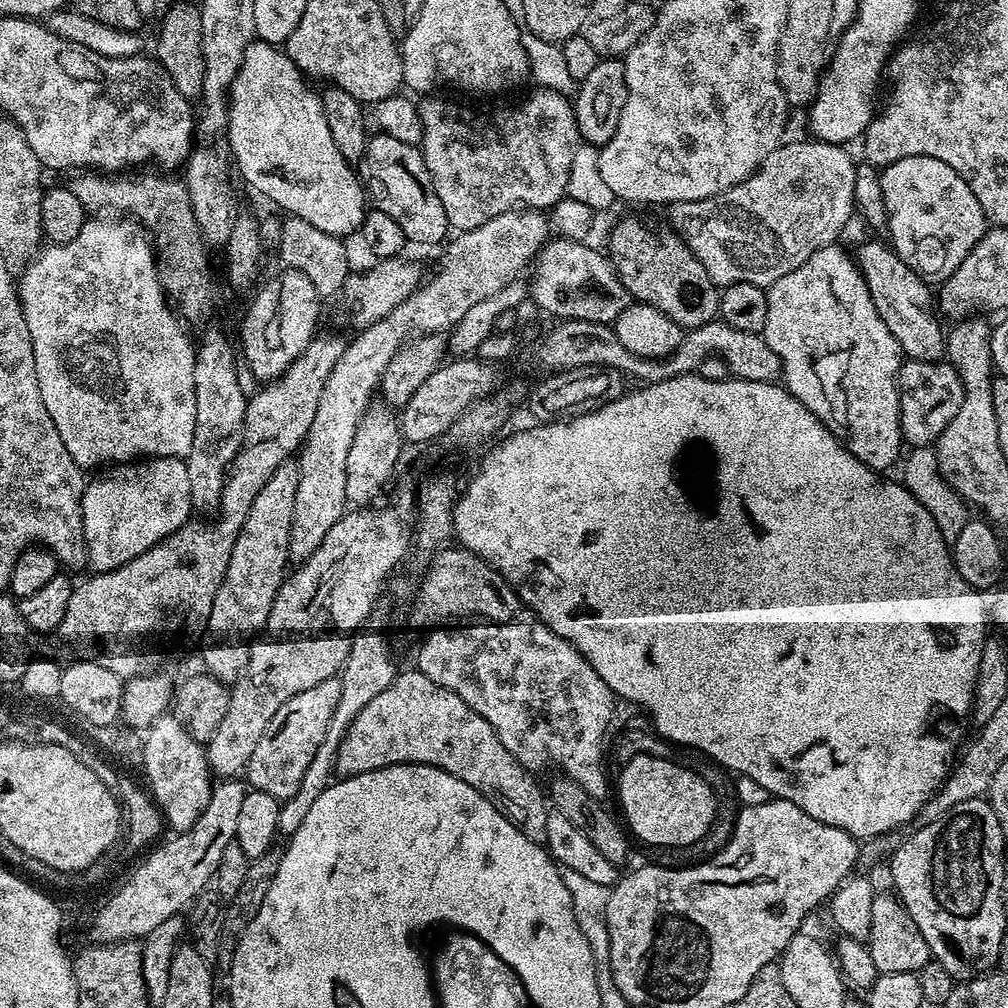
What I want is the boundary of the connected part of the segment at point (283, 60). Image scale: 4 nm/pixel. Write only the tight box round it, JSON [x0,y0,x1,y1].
[226,38,366,238]

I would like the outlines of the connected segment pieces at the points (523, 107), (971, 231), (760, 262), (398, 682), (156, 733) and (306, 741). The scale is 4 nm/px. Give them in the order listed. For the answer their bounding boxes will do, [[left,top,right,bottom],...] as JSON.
[[418,86,582,232],[880,156,986,282],[668,138,856,288],[335,670,550,842],[142,714,214,833],[246,678,342,802]]

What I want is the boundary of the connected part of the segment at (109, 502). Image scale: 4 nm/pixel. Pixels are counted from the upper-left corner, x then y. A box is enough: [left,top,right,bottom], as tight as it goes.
[80,456,193,573]

